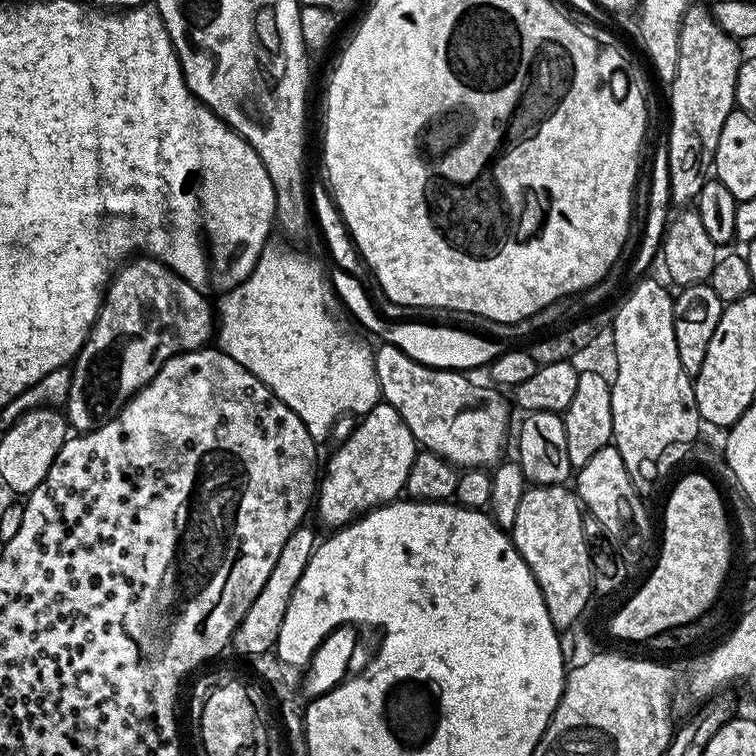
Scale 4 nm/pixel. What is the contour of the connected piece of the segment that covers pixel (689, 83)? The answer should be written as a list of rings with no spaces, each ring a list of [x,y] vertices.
[[[693,3],[684,11],[682,26],[678,34],[678,70],[670,82],[672,97],[668,104],[672,107],[672,125],[668,128],[668,165],[670,166],[670,194],[672,204],[688,206],[702,190],[706,177],[713,167],[716,158],[718,138],[722,135],[722,126],[726,118],[736,108],[736,86],[742,53],[741,45],[718,22],[714,22],[711,7]]]

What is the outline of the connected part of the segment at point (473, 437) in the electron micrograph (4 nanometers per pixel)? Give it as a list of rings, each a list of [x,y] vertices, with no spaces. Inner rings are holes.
[[[384,342],[380,346],[380,349],[378,347],[375,349],[374,355],[383,403],[394,406],[394,410],[402,414],[402,422],[410,426],[410,434],[421,449],[446,458],[460,470],[465,468],[488,470],[501,463],[505,455],[504,443],[508,440],[508,404],[499,396],[501,393],[495,387],[483,388],[482,385],[467,380],[469,377],[463,371],[448,371],[445,368],[423,365],[422,362],[408,357],[396,345]]]

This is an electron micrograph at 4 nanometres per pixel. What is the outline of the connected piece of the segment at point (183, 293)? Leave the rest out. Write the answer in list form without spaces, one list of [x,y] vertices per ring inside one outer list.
[[[133,258],[127,261],[120,271],[112,277],[111,282],[108,283],[108,289],[104,292],[104,301],[98,310],[98,318],[90,330],[84,349],[77,354],[74,363],[71,365],[72,381],[68,384],[68,408],[66,407],[66,419],[69,429],[75,430],[77,433],[94,431],[103,421],[108,420],[113,414],[119,412],[120,405],[125,400],[129,400],[140,387],[144,384],[149,384],[152,381],[152,373],[161,364],[165,364],[170,357],[178,355],[179,352],[192,352],[196,348],[205,347],[214,336],[214,308],[213,305],[208,305],[208,300],[209,297],[205,293],[199,292],[194,286],[190,286],[190,282],[186,282],[181,276],[171,272],[162,262],[151,258]]]

